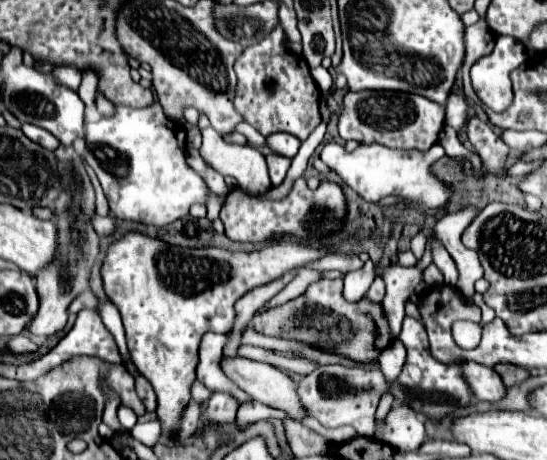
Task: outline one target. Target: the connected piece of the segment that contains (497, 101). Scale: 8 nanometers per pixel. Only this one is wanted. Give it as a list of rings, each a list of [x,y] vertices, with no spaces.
[[[499,36],[493,52],[471,66],[471,82],[479,100],[495,112],[507,110],[513,102],[509,74],[525,60],[527,48],[523,42],[511,36]]]

